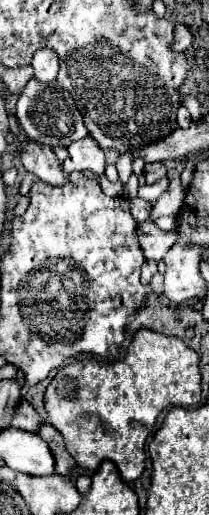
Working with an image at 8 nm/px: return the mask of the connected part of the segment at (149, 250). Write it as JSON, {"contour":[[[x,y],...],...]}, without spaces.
{"contour":[[[148,220],[148,222],[138,226],[138,238],[140,238],[140,246],[144,250],[144,256],[148,260],[156,260],[158,262],[168,252],[168,248],[176,244],[178,234],[174,230],[164,232],[152,220]]]}

